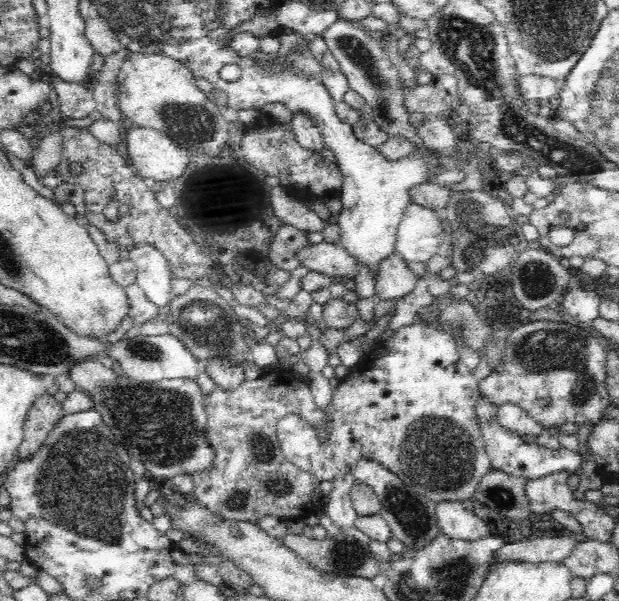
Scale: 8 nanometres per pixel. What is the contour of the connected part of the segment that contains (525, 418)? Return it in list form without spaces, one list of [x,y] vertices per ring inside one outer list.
[[[503,403],[497,407],[496,420],[516,435],[539,435],[543,427],[530,417],[526,410],[513,403]]]

